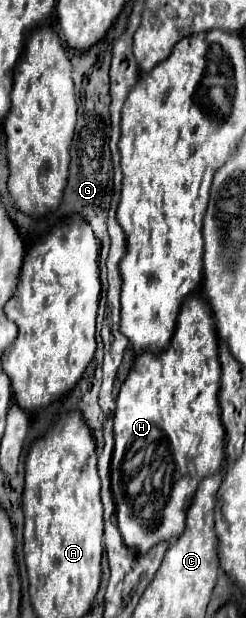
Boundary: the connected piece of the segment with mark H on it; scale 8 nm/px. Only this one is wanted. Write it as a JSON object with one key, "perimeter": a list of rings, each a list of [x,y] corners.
{"perimeter":[[[189,295],[177,317],[177,327],[165,351],[143,351],[121,385],[113,415],[113,459],[111,459],[111,491],[117,507],[117,525],[127,547],[147,553],[161,541],[173,541],[185,527],[185,513],[199,483],[221,469],[225,461],[223,439],[225,429],[219,419],[219,379],[221,365],[217,359],[217,333],[213,313],[203,295]]]}

